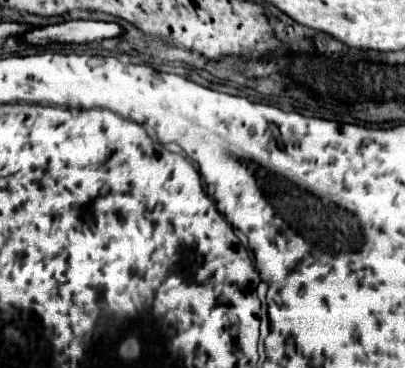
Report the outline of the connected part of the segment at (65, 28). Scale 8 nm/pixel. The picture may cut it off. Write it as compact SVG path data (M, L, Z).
M66 21L60 25L36 27L24 35L24 41L32 45L48 43L94 43L122 35L124 29L118 23L104 21Z

